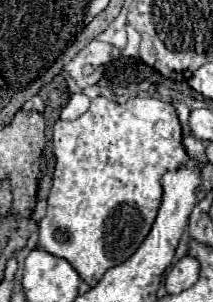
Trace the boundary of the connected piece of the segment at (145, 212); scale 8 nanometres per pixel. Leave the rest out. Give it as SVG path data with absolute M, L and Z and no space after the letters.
M97 96L97 98L91 100L89 110L85 114L81 114L77 120L73 120L73 122L57 120L55 132L53 132L53 154L57 158L57 164L55 164L55 172L53 172L53 188L49 192L49 198L47 198L47 214L39 222L39 246L43 250L47 250L49 254L65 258L77 270L81 280L85 280L89 286L95 286L101 280L101 276L105 274L107 268L125 262L141 246L141 242L149 234L149 230L151 230L151 226L155 222L159 204L161 204L161 196L163 196L161 176L165 172L177 170L177 168L181 168L181 166L185 166L189 162L189 154L185 152L183 142L181 142L181 124L179 124L179 118L177 118L177 110L175 110L175 106L171 102L151 98L151 96L131 98L131 100L123 102L123 104L117 104L115 100L109 100L109 98L103 98L103 96Z

